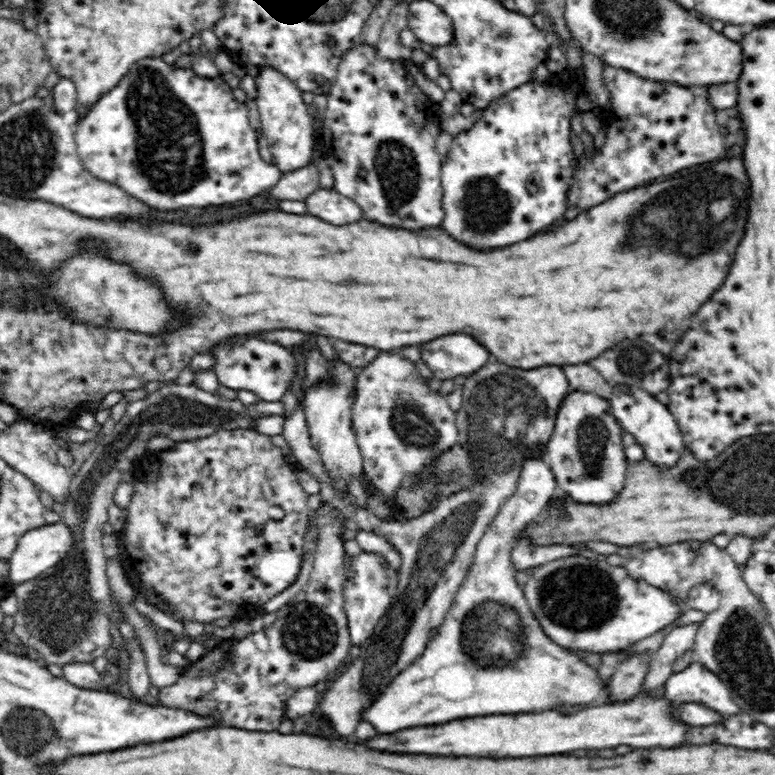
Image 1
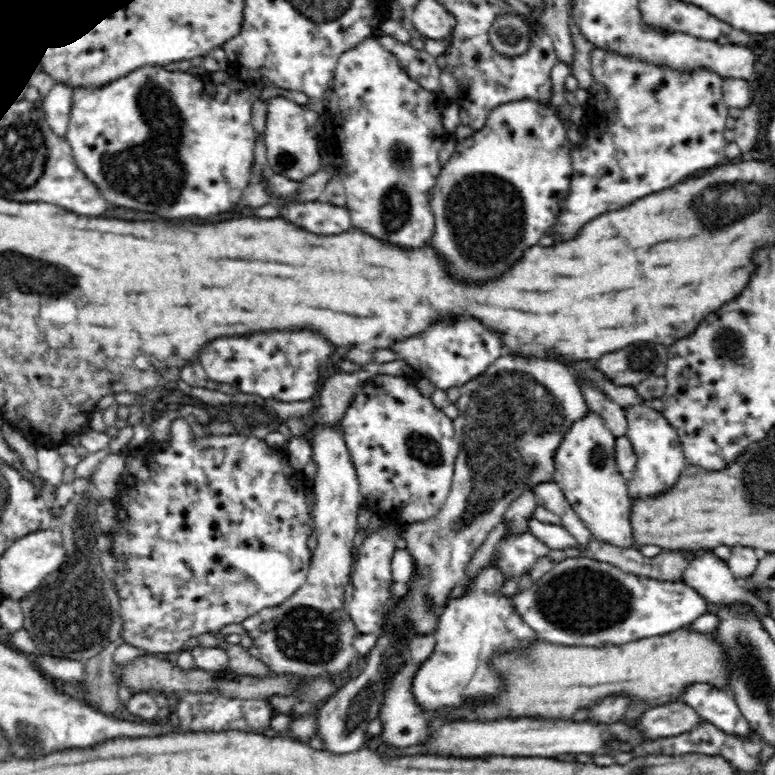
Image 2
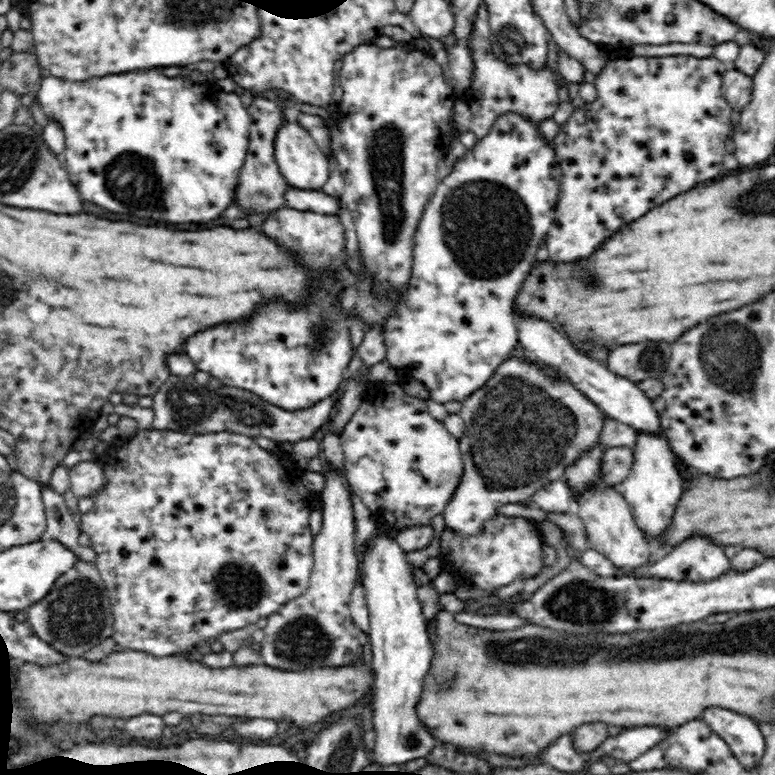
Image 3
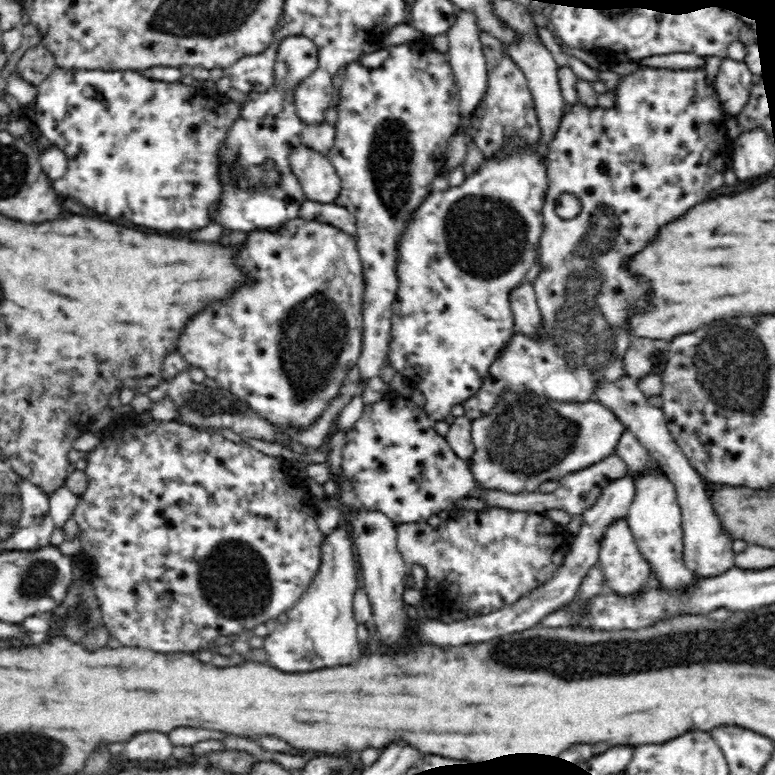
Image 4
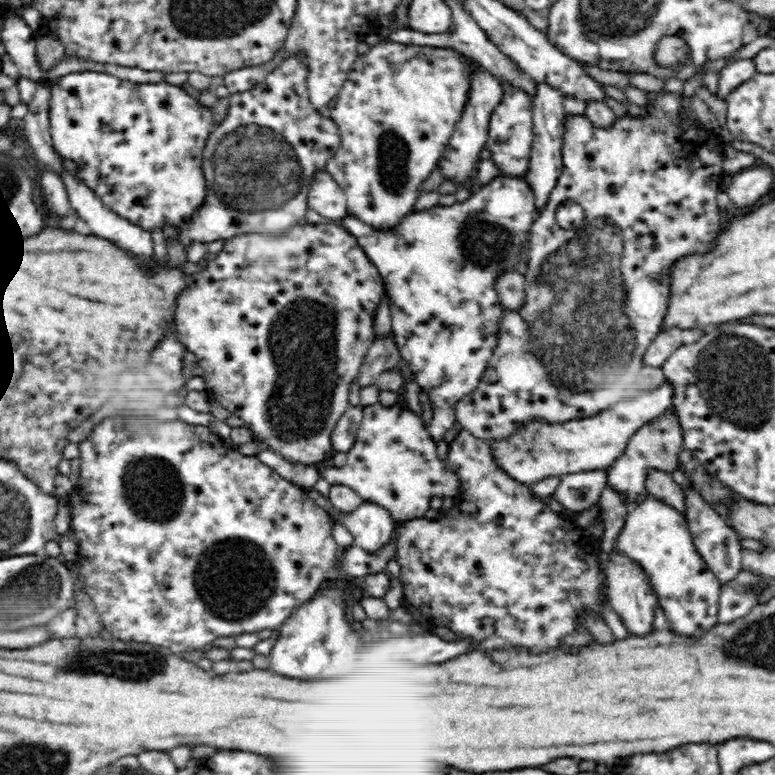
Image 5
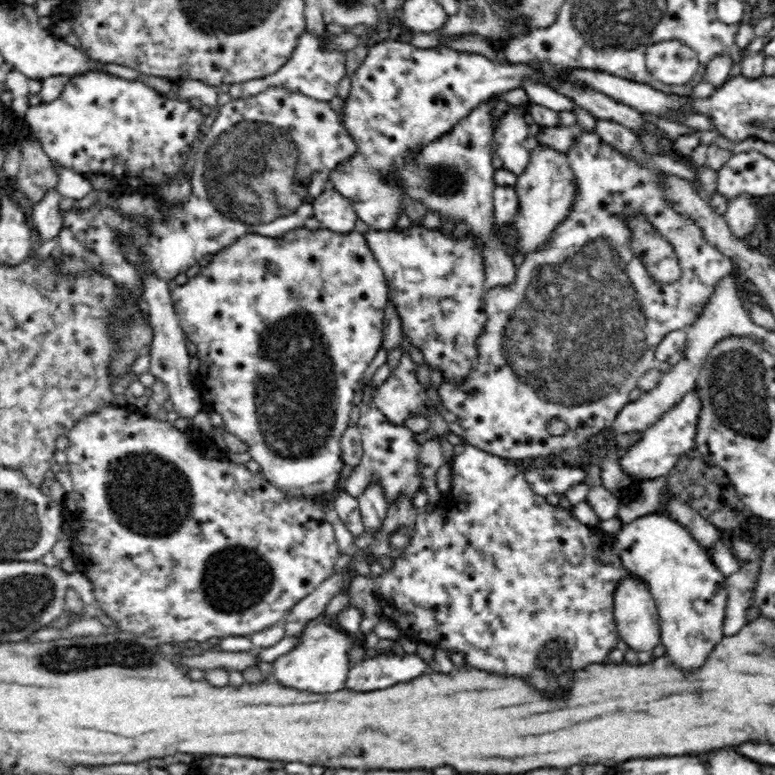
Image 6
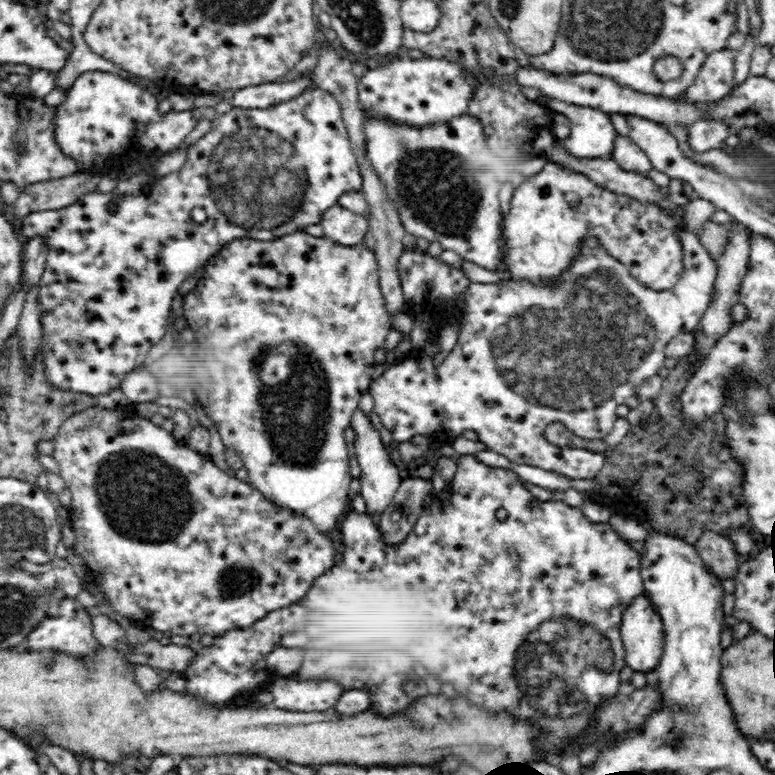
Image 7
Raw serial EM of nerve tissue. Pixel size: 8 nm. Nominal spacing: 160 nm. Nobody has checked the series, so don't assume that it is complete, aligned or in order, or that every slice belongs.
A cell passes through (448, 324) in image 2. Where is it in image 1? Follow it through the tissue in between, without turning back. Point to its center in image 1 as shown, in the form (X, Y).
(453, 356)

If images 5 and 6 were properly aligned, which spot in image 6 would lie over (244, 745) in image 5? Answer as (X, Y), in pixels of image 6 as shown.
(244, 745)

